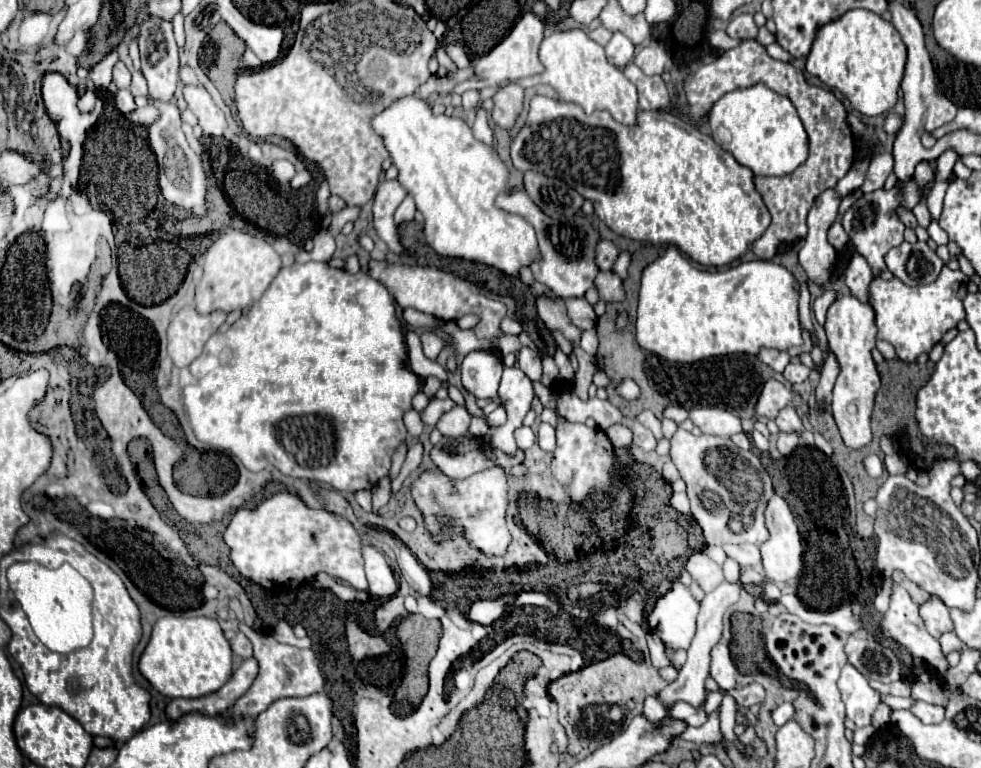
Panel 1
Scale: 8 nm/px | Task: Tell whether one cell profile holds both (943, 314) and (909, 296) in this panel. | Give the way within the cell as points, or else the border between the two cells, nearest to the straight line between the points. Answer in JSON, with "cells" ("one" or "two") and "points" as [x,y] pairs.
{"cells":"one","points":[[941,316]]}

